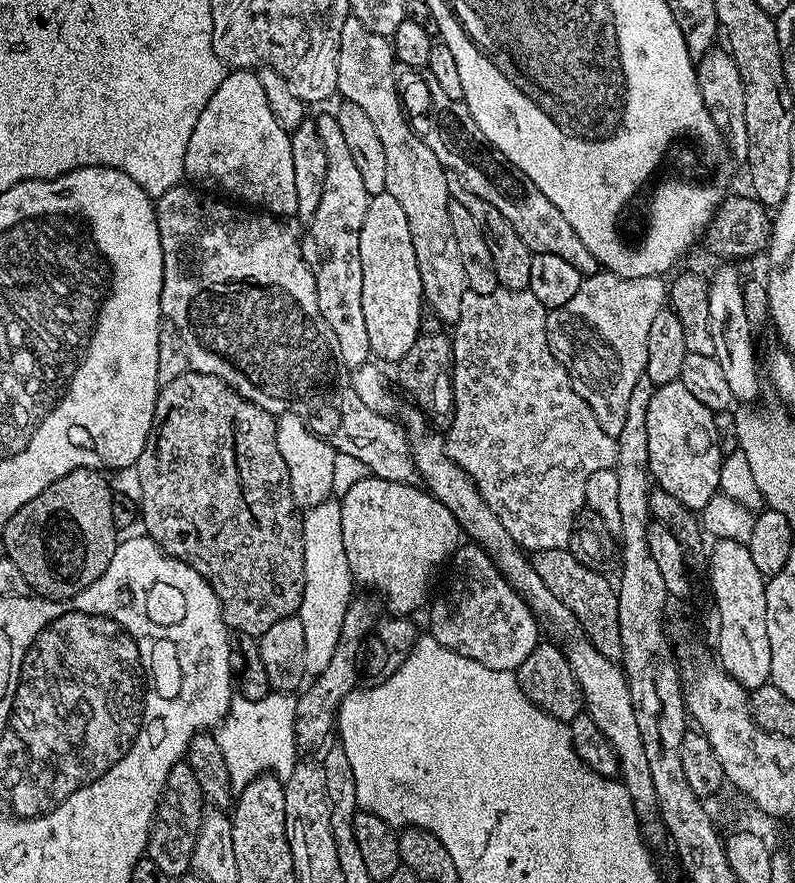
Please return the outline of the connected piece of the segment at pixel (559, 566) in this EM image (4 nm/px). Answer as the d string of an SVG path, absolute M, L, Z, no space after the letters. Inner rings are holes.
M567 548L558 550L540 550L531 553L531 565L537 571L542 582L549 587L550 592L558 602L574 614L584 635L604 657L619 659L621 652L621 636L618 630L618 600L617 589L612 586L605 573L590 570L574 558Z

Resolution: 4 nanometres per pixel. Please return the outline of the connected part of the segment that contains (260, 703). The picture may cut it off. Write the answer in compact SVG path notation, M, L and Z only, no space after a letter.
M269 691L268 696L266 698L262 698L261 700L248 700L245 696L237 695L228 708L228 713L225 714L224 719L220 721L218 727L215 729L214 735L216 737L216 741L218 742L218 746L222 746L222 758L226 758L226 770L228 771L229 778L232 780L233 789L239 790L241 788L245 788L245 786L249 784L255 776L267 773L269 770L276 774L280 774L285 771L284 732L286 736L286 708L284 712L284 700L286 700L285 693L273 691Z

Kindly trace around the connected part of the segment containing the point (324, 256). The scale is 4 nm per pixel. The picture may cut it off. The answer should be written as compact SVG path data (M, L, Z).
M331 111L324 112L321 116L317 115L315 121L322 146L326 146L326 190L322 190L314 218L307 221L305 228L308 229L304 236L302 232L299 237L300 249L306 266L310 266L310 274L314 274L318 310L322 310L322 318L326 318L330 330L334 330L334 338L338 338L338 350L342 350L344 367L351 370L369 363L372 356L366 318L362 318L360 257L362 222L366 222L370 197L362 182L362 170L358 170L358 165L354 163L354 154L350 154L350 146L342 135L335 115Z

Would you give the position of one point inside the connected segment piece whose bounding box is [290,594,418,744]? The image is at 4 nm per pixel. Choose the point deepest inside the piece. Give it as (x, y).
(374, 642)

